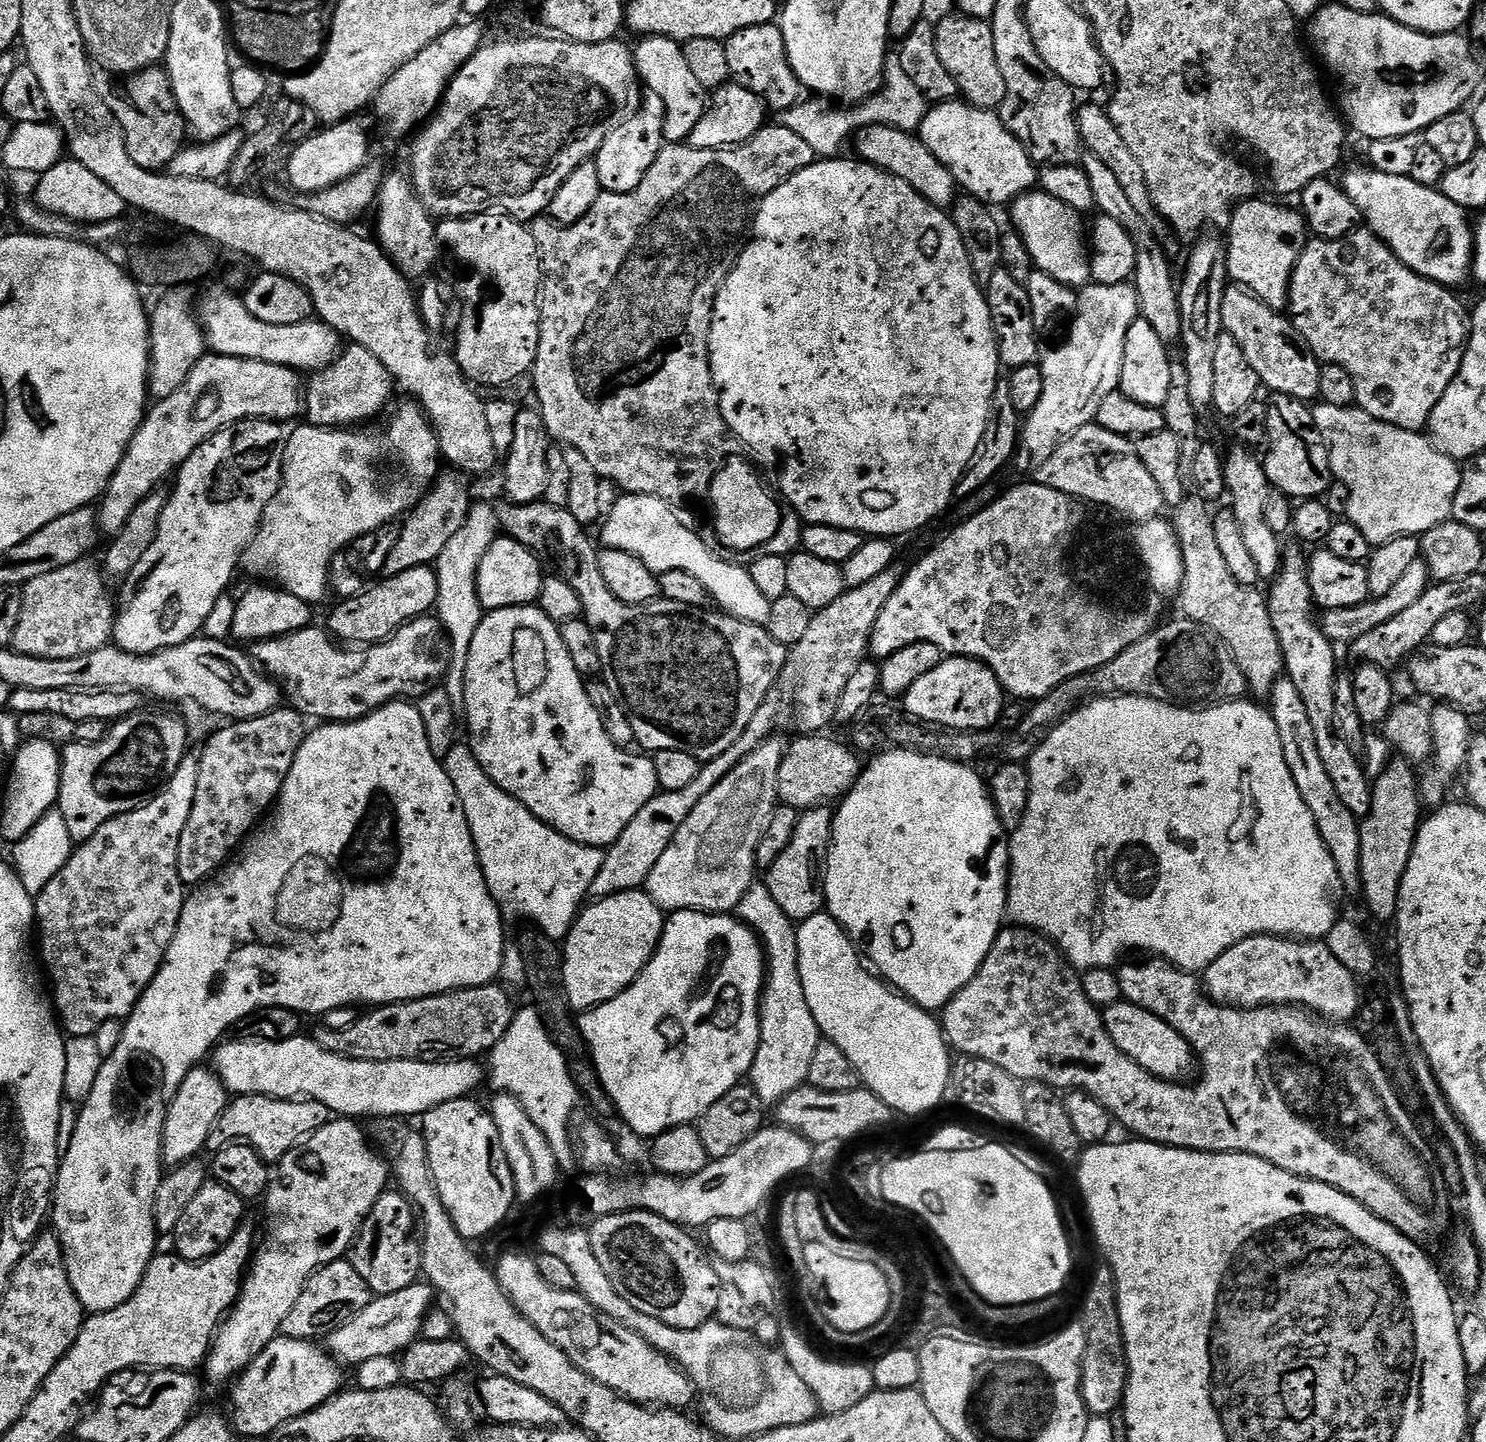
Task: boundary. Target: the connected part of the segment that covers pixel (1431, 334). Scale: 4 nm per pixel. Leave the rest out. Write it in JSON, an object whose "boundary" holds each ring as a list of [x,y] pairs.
{"boundary":[[[1357,230],[1337,240],[1312,238],[1305,243],[1298,262],[1294,266],[1294,274],[1288,287],[1286,312],[1291,319],[1292,327],[1296,329],[1297,336],[1316,355],[1321,365],[1342,366],[1342,370],[1346,370],[1346,374],[1350,374],[1350,378],[1354,378],[1356,404],[1362,411],[1390,426],[1398,426],[1402,430],[1423,433],[1427,429],[1430,414],[1434,414],[1434,406],[1438,406],[1438,402],[1442,402],[1442,394],[1446,394],[1446,386],[1450,386],[1450,382],[1454,382],[1454,378],[1462,366],[1464,346],[1468,343],[1470,320],[1466,315],[1466,308],[1464,312],[1463,302],[1455,296],[1456,294],[1453,289],[1445,288],[1443,284],[1435,284],[1432,280],[1427,280],[1425,276],[1419,276],[1414,270],[1407,268],[1388,249],[1388,245],[1379,236],[1375,236],[1374,233],[1367,230]]]}

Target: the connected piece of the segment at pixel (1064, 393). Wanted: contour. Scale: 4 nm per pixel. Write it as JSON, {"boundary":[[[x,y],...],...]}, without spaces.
{"boundary":[[[1089,283],[1079,289],[1068,341],[1053,352],[1045,351],[1039,361],[1042,398],[1038,398],[1038,406],[1023,421],[1015,467],[1031,469],[1046,462],[1064,440],[1095,421],[1102,398],[1119,389],[1126,334],[1139,316],[1140,299],[1131,283],[1118,286]]]}

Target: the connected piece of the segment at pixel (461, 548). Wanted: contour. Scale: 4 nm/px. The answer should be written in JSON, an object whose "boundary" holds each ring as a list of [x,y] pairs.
{"boundary":[[[473,503],[468,509],[468,517],[462,522],[458,534],[446,542],[446,550],[435,562],[436,577],[438,578],[438,592],[436,594],[435,615],[438,617],[443,631],[446,633],[447,643],[452,644],[454,651],[460,658],[467,657],[470,642],[478,630],[480,621],[484,619],[486,610],[480,605],[476,593],[476,575],[478,566],[490,550],[490,546],[498,539],[498,512],[488,504]]]}

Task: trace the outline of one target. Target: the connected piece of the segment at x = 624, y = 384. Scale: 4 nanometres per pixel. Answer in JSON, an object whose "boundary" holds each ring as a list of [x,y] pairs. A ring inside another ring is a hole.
{"boundary":[[[776,122],[771,126],[765,126],[756,133],[752,139],[744,144],[738,144],[735,148],[689,148],[687,143],[668,144],[661,147],[658,158],[654,158],[654,166],[650,166],[650,170],[646,170],[646,178],[642,178],[642,182],[638,182],[638,186],[634,186],[634,190],[630,190],[626,194],[614,194],[613,192],[601,191],[599,198],[594,202],[594,206],[590,206],[590,210],[578,222],[561,226],[548,218],[537,218],[531,221],[530,227],[532,237],[540,251],[540,337],[538,338],[538,350],[536,351],[536,362],[532,366],[531,375],[533,378],[533,386],[535,388],[534,400],[537,400],[538,411],[544,420],[544,429],[548,431],[549,437],[557,445],[567,446],[569,449],[576,448],[576,456],[579,459],[590,462],[592,469],[600,476],[601,481],[617,484],[621,489],[621,493],[630,496],[653,496],[655,500],[663,500],[665,504],[675,505],[675,500],[692,500],[695,496],[701,498],[707,497],[711,488],[711,480],[729,457],[733,455],[733,441],[730,439],[728,423],[722,418],[720,406],[716,398],[716,390],[712,386],[712,361],[710,359],[710,341],[712,339],[712,307],[716,304],[716,297],[720,294],[720,285],[728,278],[730,265],[733,263],[734,257],[737,255],[738,248],[736,243],[740,239],[745,239],[746,233],[749,231],[750,225],[754,220],[754,213],[759,209],[762,201],[768,198],[771,192],[776,191],[779,184],[785,184],[791,176],[797,175],[804,168],[811,168],[815,165],[818,157],[814,150],[810,150],[802,138],[798,138],[798,134],[794,134],[792,130],[786,130]]]}

